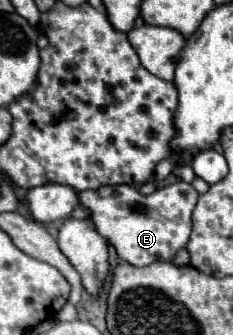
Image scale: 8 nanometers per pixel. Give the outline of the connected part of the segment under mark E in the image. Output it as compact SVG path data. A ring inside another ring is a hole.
M176 181L152 195L142 195L134 185L102 185L78 193L80 207L90 211L96 231L116 249L118 257L134 267L146 267L156 261L172 261L190 237L190 215L198 193L190 183Z

